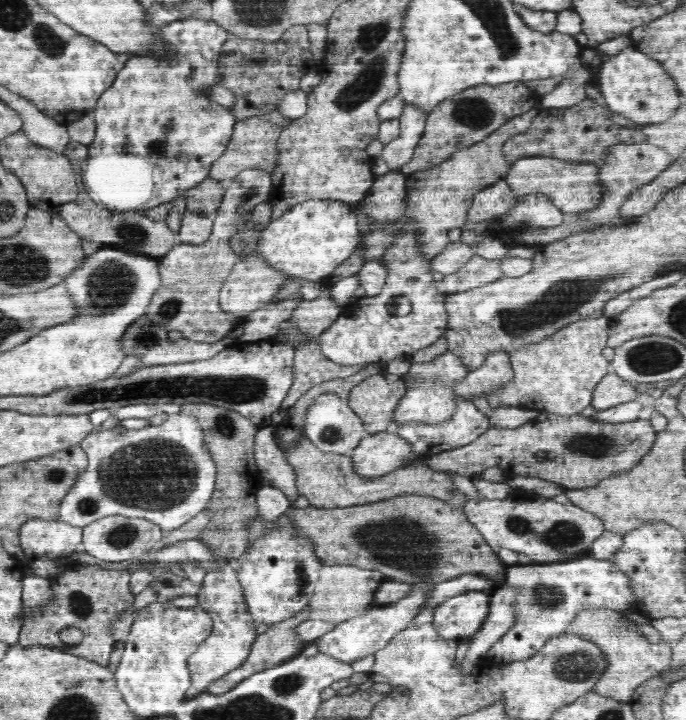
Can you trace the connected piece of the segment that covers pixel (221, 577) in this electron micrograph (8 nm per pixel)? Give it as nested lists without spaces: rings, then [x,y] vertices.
[[[226,563],[219,569],[208,571],[196,597],[199,607],[205,610],[213,620],[213,629],[211,635],[186,660],[192,677],[186,696],[204,693],[214,680],[242,666],[250,654],[252,643],[258,636],[256,624],[247,611],[242,585],[238,580],[234,563]]]

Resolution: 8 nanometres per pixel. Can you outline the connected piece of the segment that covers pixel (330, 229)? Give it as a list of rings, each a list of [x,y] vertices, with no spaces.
[[[314,199],[293,206],[280,218],[272,219],[256,244],[258,255],[278,272],[292,278],[324,281],[350,258],[361,241],[354,205],[332,199]]]

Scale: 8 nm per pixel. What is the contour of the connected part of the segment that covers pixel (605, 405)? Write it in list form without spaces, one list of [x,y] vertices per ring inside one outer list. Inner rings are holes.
[[[609,371],[596,385],[591,406],[599,411],[636,401],[639,393],[634,387],[635,385],[635,383],[626,381],[616,373]]]

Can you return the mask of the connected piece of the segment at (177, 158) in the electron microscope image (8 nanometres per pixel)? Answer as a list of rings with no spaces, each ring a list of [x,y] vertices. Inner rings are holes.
[[[188,17],[187,19],[178,19],[167,24],[164,24],[158,29],[161,40],[169,46],[170,56],[164,56],[161,58],[158,53],[156,56],[149,58],[149,56],[133,56],[131,57],[126,65],[122,67],[122,70],[118,72],[112,86],[104,93],[100,95],[98,102],[92,115],[94,116],[96,130],[94,140],[88,145],[88,158],[83,164],[81,174],[83,176],[83,184],[86,186],[86,191],[90,195],[90,198],[96,204],[102,204],[110,210],[148,210],[149,208],[164,204],[165,202],[173,202],[174,197],[180,193],[186,192],[189,188],[194,188],[201,181],[205,181],[213,165],[214,161],[224,154],[230,137],[233,133],[233,126],[237,123],[237,118],[229,111],[228,108],[214,102],[205,92],[208,87],[212,85],[220,85],[219,82],[219,65],[220,56],[222,56],[222,45],[227,41],[228,31],[222,29],[218,23],[204,18],[193,18]],[[118,154],[138,154],[142,156],[146,162],[156,162],[156,164],[118,164],[116,162],[116,156]],[[128,172],[132,174],[138,174],[138,176],[144,176],[148,180],[128,180]]]

